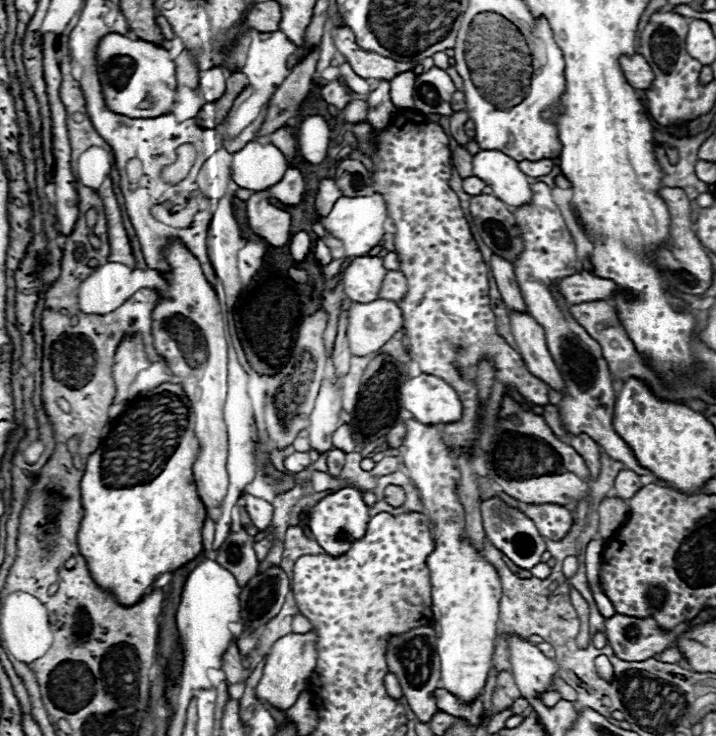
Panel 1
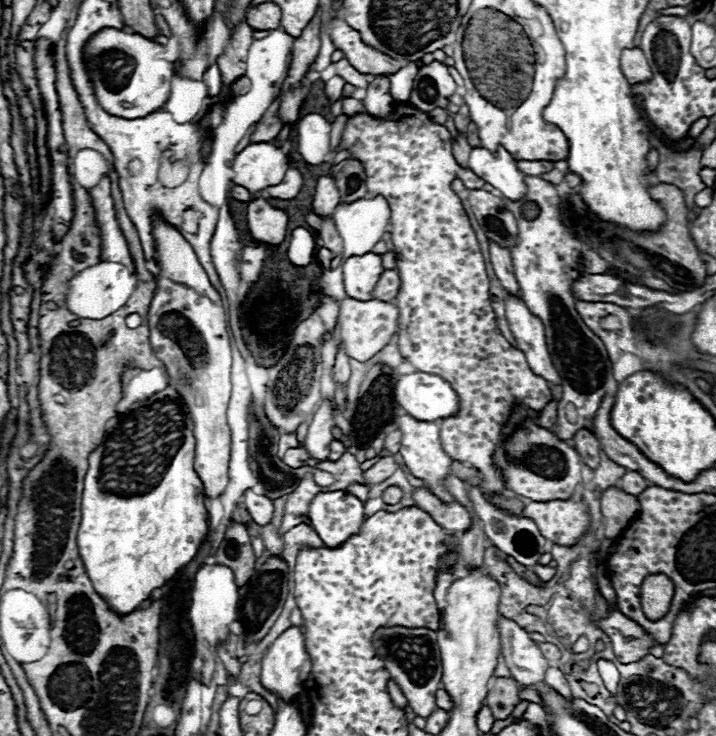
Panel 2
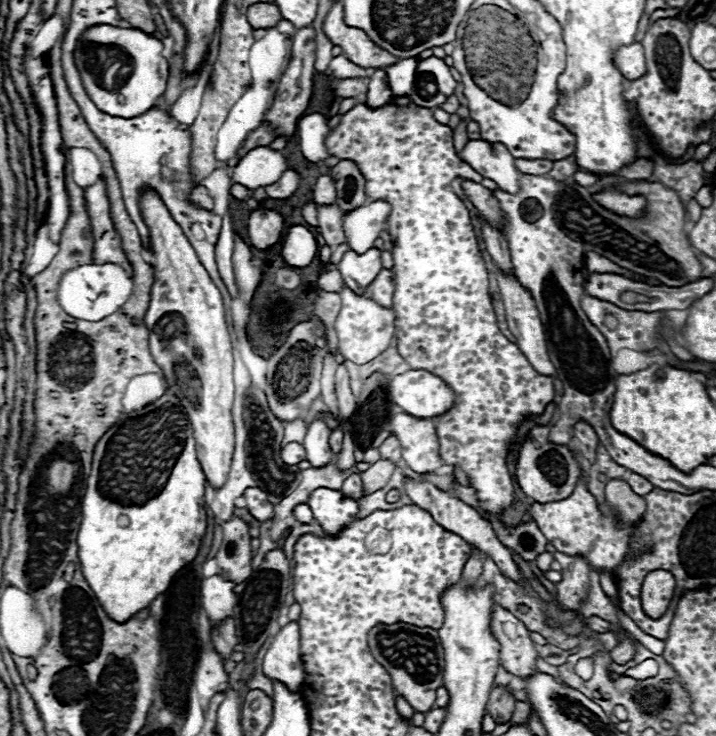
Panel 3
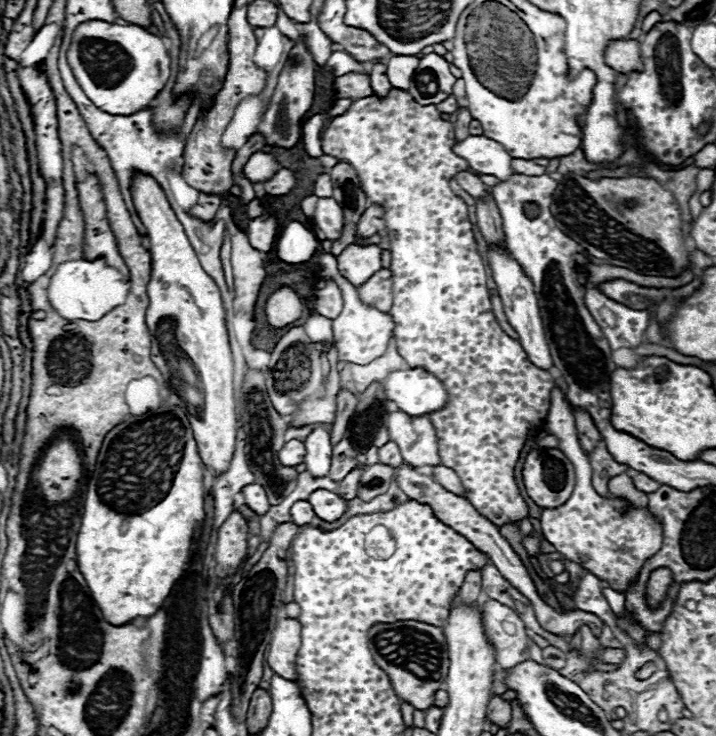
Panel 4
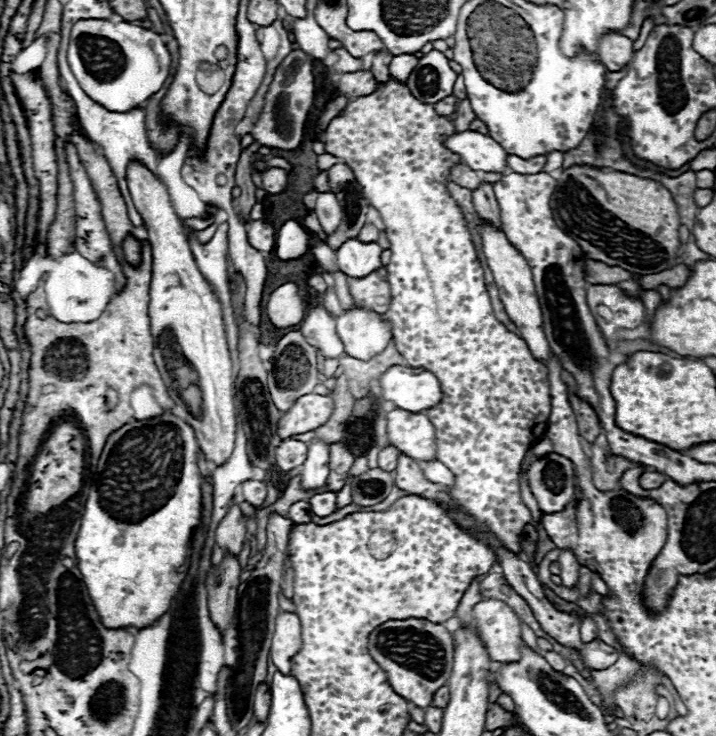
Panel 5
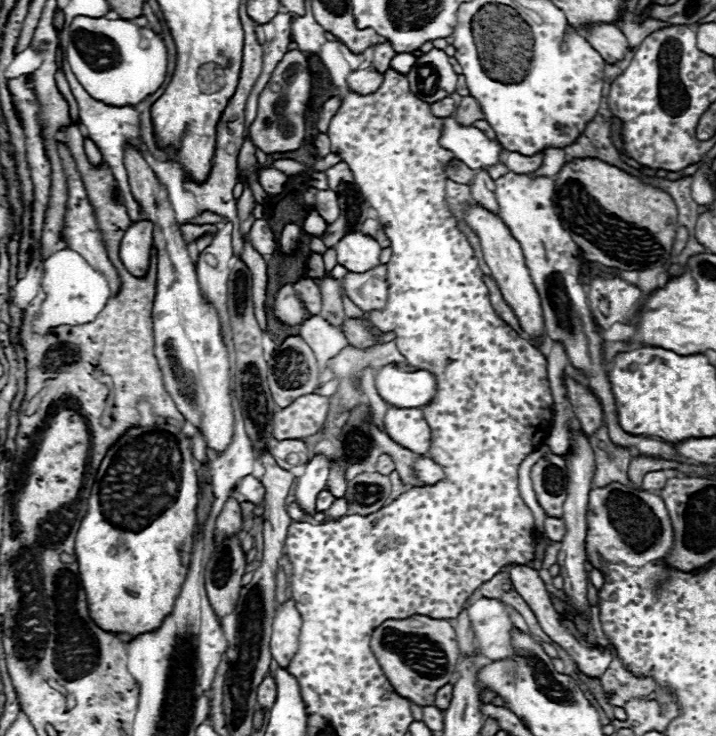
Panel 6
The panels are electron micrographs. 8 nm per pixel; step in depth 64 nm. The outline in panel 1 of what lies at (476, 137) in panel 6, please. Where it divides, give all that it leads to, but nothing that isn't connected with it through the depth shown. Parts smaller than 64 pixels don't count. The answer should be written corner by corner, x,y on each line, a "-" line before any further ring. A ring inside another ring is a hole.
482,150
472,156
472,174
482,178
498,200
510,208
524,206
532,198
528,176
518,168
518,162
500,150

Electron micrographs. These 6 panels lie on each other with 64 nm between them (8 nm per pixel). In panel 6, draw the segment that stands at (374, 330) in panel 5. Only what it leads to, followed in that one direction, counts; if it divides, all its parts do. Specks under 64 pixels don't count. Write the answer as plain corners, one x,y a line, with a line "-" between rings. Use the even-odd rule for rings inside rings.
346,320
344,324
344,330
346,330
346,338
350,342
350,346
354,348
370,348
370,346
376,346
376,344
384,344
384,342
390,342
396,338
394,332
384,332
382,338
376,338
374,334
370,334
362,320

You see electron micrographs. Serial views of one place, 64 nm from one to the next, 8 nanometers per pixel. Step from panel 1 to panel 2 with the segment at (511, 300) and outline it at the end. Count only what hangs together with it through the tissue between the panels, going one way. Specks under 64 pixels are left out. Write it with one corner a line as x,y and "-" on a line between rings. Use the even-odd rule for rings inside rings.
490,242
490,262
492,262
492,268
494,268
500,284
504,286
504,290
518,294
520,290
518,290
518,282
512,272
512,258
510,258
508,248
498,246
496,242

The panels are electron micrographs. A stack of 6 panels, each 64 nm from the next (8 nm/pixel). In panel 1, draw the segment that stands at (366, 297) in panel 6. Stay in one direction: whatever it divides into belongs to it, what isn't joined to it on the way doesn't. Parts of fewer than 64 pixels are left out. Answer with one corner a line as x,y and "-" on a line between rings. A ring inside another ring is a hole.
400,270
386,272
378,296
380,298
390,298
392,302
398,302
398,300
404,298
404,294
406,294
406,278
404,278
404,274

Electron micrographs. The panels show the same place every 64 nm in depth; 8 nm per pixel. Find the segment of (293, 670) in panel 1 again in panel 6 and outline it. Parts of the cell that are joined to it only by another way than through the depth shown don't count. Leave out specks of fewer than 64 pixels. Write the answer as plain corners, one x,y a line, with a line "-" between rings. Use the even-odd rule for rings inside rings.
288,600
288,602
276,606
270,652
272,652
272,658
282,668
288,668
292,656
298,652
300,626
302,626
302,618
300,618
300,614
296,610
294,600

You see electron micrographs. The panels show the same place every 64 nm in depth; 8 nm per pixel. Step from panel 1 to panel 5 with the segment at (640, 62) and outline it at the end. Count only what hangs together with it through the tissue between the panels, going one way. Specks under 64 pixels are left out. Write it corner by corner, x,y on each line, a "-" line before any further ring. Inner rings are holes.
608,32
598,40
598,56
608,70
620,70
632,60
634,42
618,32

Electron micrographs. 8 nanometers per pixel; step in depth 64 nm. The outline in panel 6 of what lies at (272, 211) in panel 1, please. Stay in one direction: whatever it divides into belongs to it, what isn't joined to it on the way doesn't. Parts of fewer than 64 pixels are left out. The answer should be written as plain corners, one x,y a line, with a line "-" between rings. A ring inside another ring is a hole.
256,220
248,232
250,244
260,252
260,254
272,254
276,250
276,240
274,232
268,226
266,220

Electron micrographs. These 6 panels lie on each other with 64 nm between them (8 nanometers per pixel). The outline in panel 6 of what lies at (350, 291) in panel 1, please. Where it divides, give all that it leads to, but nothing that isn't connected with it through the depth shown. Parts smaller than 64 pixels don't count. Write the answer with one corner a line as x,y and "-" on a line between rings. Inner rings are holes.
350,232
346,238
334,246
338,264
348,268
350,272
366,272
380,264
380,246
372,236
366,236
362,232

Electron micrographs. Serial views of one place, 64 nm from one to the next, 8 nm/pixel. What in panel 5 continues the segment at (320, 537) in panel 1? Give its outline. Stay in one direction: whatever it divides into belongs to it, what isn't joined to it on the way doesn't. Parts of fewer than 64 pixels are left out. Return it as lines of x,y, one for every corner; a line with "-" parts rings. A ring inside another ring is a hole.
318,492
310,498
310,506
316,516
328,516
328,514
336,512
336,494
334,492

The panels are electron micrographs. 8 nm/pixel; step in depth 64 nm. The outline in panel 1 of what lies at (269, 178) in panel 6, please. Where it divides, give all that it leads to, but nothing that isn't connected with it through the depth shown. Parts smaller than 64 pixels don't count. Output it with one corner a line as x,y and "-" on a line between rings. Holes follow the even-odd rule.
288,168
284,178
278,184
270,186
270,194
284,204
296,206
302,200
302,194
304,194
302,172
298,168

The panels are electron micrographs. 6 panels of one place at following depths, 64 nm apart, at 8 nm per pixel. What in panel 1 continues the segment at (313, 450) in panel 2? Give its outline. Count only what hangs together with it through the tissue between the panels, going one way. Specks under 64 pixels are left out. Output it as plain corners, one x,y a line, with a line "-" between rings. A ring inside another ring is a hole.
322,382
314,410
310,414
310,426
308,426
310,448
314,448
320,454
332,448
332,434
340,426
340,410
342,410
342,392
338,384

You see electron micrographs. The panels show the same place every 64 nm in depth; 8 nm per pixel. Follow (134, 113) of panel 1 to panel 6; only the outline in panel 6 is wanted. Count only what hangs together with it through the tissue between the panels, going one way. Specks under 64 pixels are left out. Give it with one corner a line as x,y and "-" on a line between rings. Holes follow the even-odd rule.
78,16
70,24
66,62
92,98
110,106
132,106
162,86
166,78
168,52
164,40
150,28
138,28
124,18
108,20

